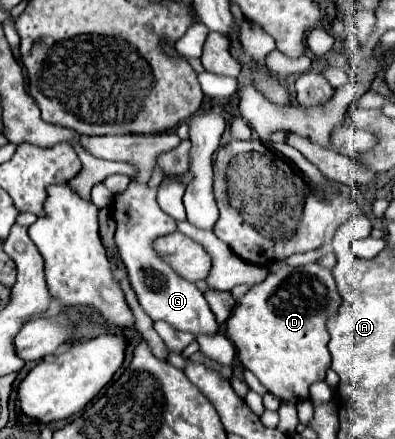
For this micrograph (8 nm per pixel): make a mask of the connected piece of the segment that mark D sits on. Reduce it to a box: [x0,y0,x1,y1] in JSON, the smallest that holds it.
[226,258,340,402]

